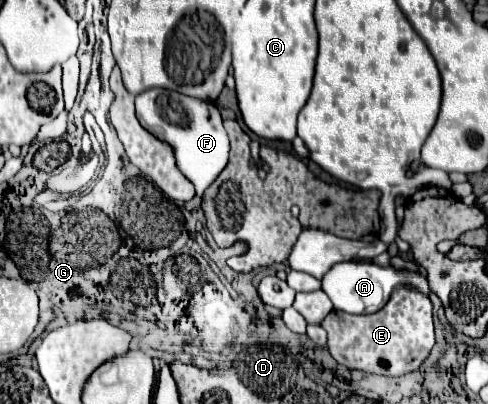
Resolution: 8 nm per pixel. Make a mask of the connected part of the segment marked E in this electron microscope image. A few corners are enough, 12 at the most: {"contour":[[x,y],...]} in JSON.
{"contour":[[399,287],[373,315],[307,335],[347,369],[405,375],[435,345],[431,301]]}

